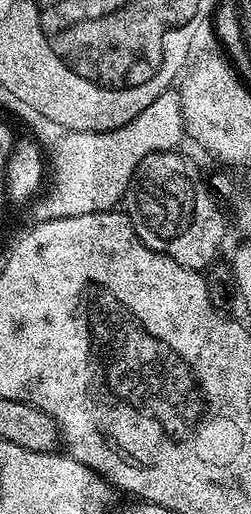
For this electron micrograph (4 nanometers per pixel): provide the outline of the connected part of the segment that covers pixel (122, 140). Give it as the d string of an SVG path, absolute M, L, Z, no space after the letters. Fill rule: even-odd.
M169 89L156 99L149 99L148 104L140 108L139 113L134 117L134 121L130 121L126 125L122 125L118 129L110 129L109 131L65 131L63 129L56 129L51 132L53 135L48 140L44 139L43 153L46 156L46 186L43 188L42 194L39 196L36 211L40 214L41 220L46 219L61 219L62 217L78 217L79 215L85 215L86 213L94 213L95 211L111 211L117 206L116 203L125 198L126 192L132 181L132 174L136 172L137 165L142 161L142 157L146 157L150 153L158 153L159 151L174 151L181 145L180 138L183 140L186 135L186 128L184 126L184 118L182 117L182 105L180 104L179 90Z

